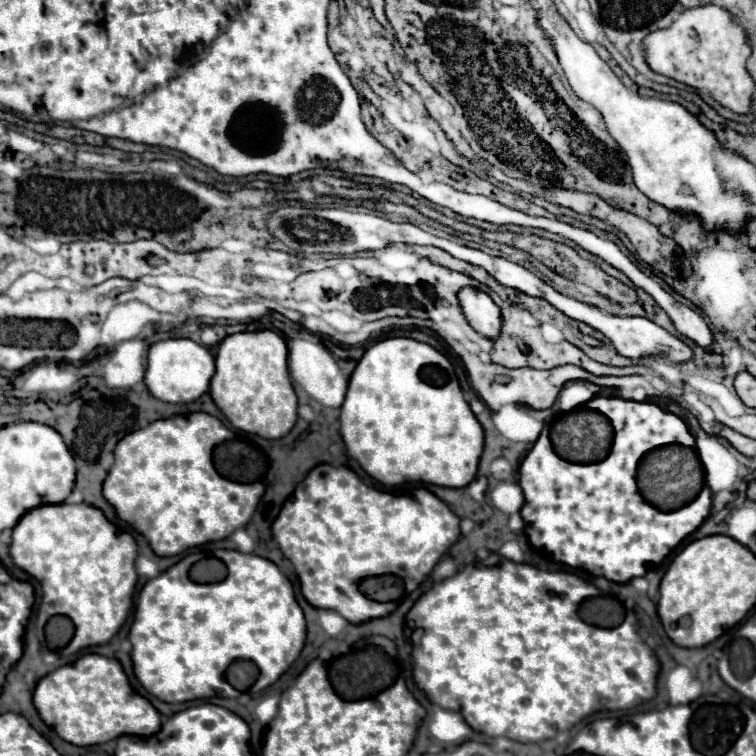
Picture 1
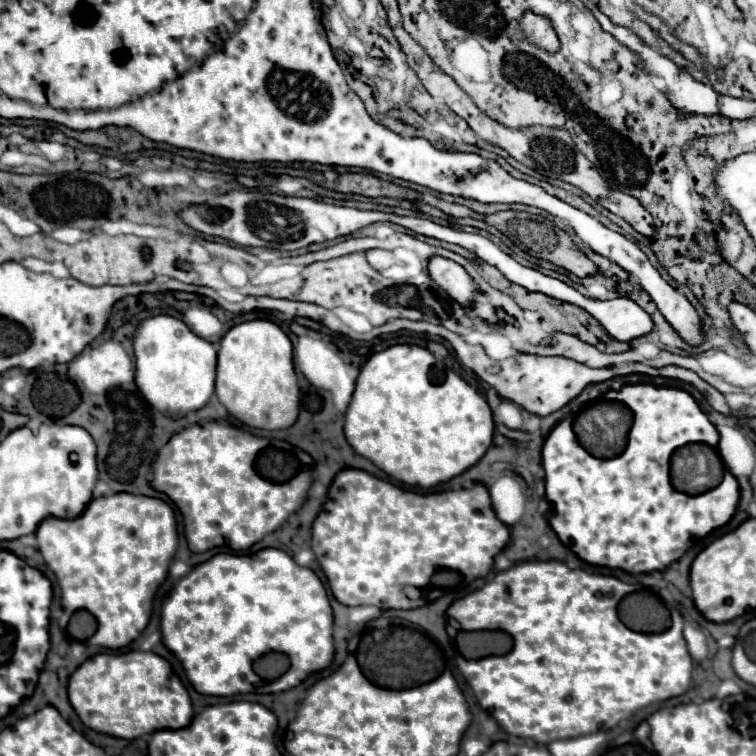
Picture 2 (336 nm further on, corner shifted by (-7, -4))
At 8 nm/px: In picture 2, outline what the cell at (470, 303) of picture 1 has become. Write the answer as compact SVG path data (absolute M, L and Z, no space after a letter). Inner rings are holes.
M433 256L427 264L427 270L431 280L451 298L455 298L459 304L471 304L477 286L461 264L441 256Z

